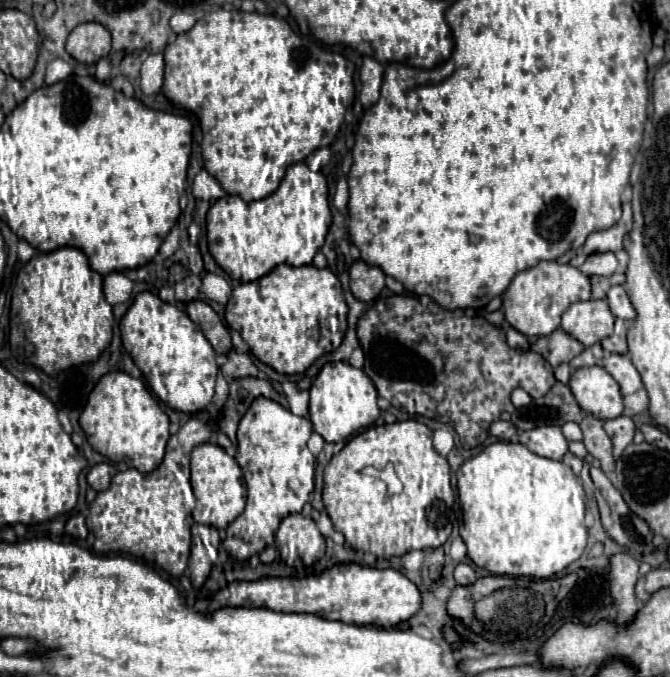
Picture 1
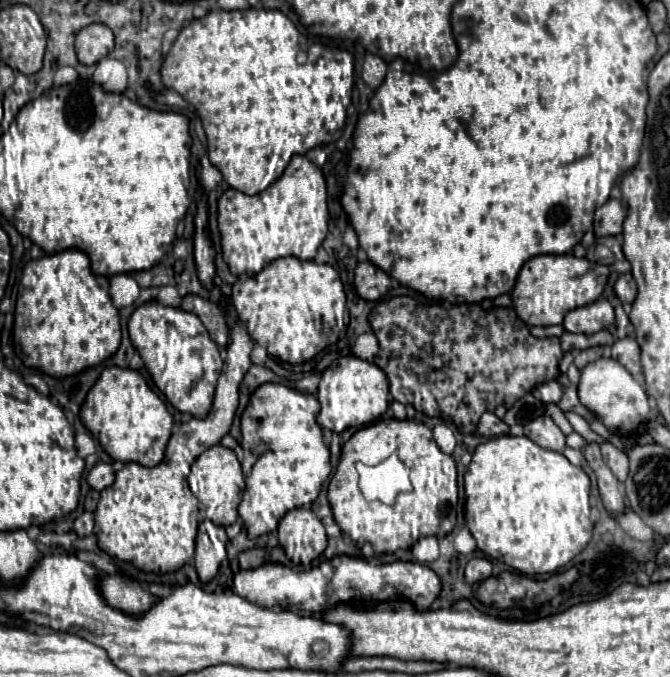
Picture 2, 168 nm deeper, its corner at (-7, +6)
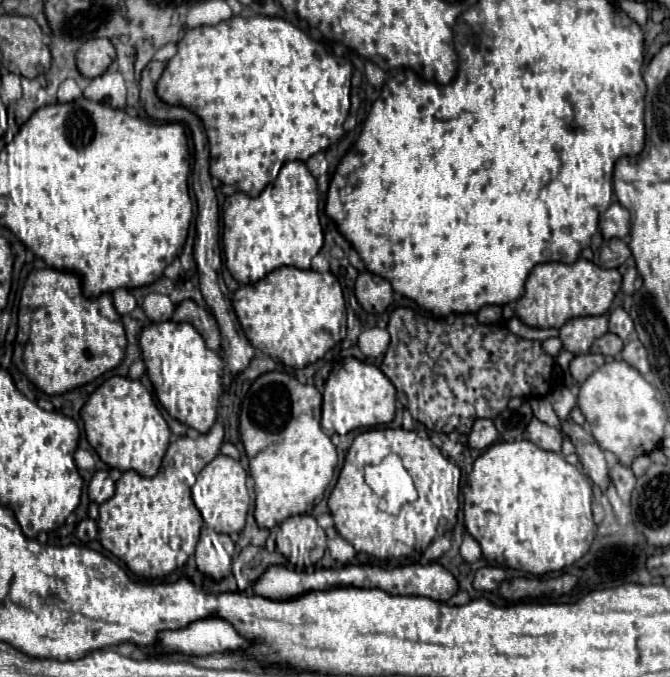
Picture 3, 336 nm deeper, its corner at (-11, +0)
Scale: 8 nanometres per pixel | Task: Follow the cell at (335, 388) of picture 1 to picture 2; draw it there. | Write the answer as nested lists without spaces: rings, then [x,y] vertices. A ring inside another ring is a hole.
[[[343,356],[335,366],[329,366],[323,372],[317,398],[321,404],[321,412],[317,416],[319,426],[333,432],[343,432],[351,426],[371,424],[385,414],[389,406],[389,382],[383,370],[379,370],[379,366],[373,362],[361,360],[357,356]]]

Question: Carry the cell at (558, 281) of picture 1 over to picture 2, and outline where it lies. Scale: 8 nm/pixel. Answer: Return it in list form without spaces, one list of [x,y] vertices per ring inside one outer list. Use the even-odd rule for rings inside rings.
[[[541,254],[527,260],[517,276],[517,284],[511,292],[511,300],[517,316],[527,326],[551,326],[561,324],[563,316],[579,306],[591,304],[601,298],[609,280],[609,266],[589,262],[587,258],[575,258],[573,254]]]

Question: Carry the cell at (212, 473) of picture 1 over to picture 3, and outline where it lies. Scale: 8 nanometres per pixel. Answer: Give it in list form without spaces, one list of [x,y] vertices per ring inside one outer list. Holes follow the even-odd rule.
[[[215,456],[199,474],[197,482],[191,487],[191,496],[195,506],[199,508],[205,524],[221,534],[241,532],[245,526],[245,516],[249,510],[249,490],[247,490],[247,472],[245,468],[229,458],[229,456]]]

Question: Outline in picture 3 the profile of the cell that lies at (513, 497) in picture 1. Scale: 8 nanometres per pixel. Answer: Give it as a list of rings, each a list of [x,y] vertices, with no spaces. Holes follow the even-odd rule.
[[[529,440],[497,442],[473,462],[468,486],[463,489],[464,524],[467,532],[479,542],[483,556],[499,566],[515,568],[533,576],[563,570],[587,554],[595,538],[595,522],[591,514],[591,482],[571,466],[563,454],[535,448]]]

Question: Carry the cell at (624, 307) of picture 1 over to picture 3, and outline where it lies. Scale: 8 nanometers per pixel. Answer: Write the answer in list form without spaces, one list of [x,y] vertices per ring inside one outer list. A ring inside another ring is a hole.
[[[629,266],[625,276],[623,276],[623,292],[625,294],[633,294],[635,292],[635,280],[637,280],[637,270],[635,270],[635,266]]]

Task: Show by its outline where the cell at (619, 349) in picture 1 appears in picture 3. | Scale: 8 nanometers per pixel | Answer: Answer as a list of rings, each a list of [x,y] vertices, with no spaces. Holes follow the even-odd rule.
[[[621,306],[609,314],[609,332],[617,334],[621,340],[627,340],[627,336],[633,332],[633,320]]]

